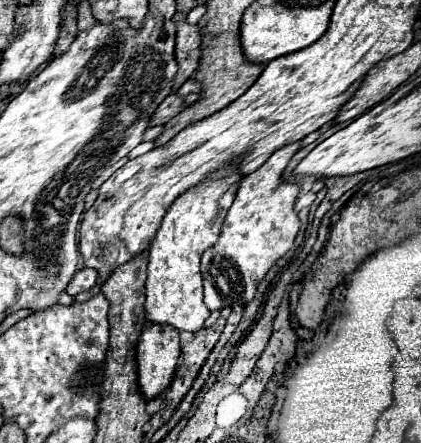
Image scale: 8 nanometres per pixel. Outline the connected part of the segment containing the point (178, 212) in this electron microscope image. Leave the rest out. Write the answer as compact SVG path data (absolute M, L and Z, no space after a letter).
M223 167L209 175L203 183L183 193L163 217L163 223L153 239L149 249L149 265L147 265L147 301L145 313L149 323L171 325L177 331L197 333L203 329L205 319L209 317L209 309L203 303L203 277L199 271L201 253L217 243L219 229L229 211L235 189L239 187L239 175L235 169Z

